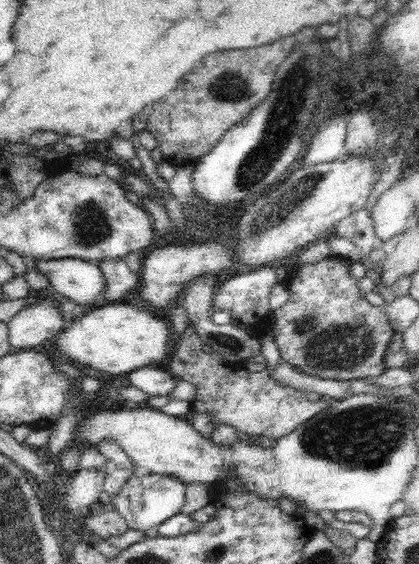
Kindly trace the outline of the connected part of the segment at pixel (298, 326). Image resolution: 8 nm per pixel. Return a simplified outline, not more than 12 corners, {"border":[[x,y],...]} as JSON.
{"border":[[353,261],[289,276],[282,359],[315,378],[378,377],[394,330]]}

